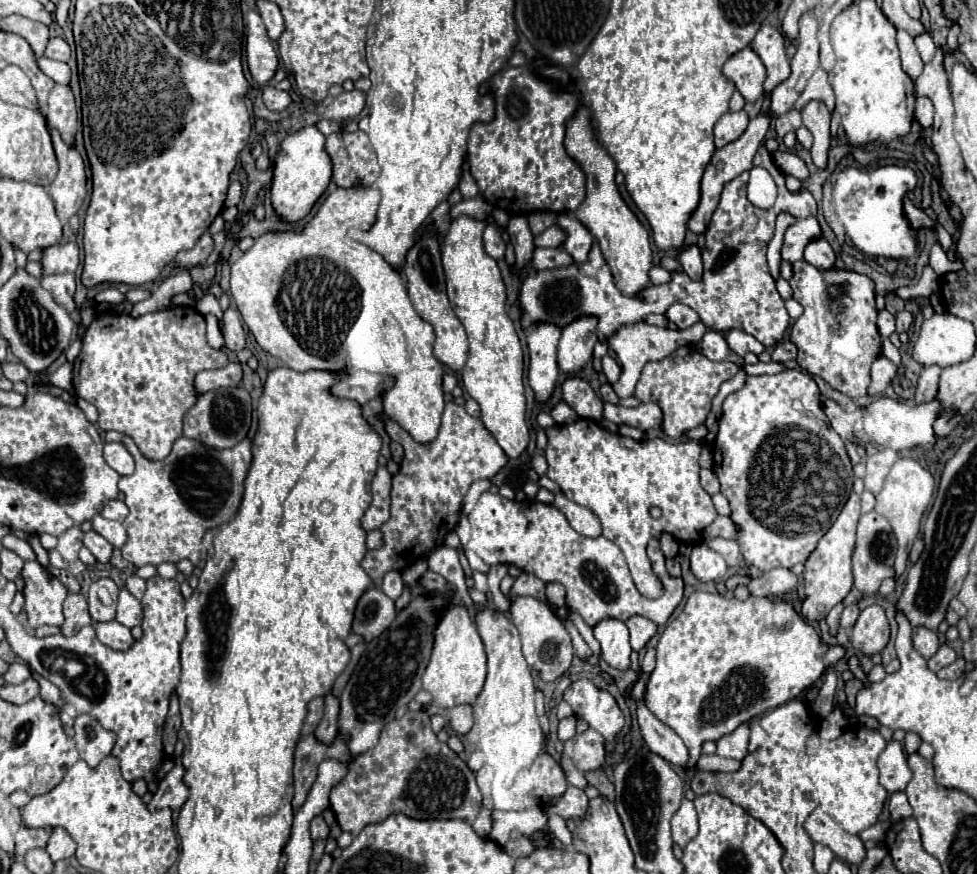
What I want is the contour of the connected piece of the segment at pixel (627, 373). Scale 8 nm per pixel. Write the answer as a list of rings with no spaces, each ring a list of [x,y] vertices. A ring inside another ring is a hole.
[[[638,321],[638,323],[632,323],[628,327],[620,327],[610,339],[608,339],[608,345],[614,349],[616,353],[616,359],[620,361],[622,365],[622,375],[620,379],[612,385],[612,389],[616,391],[618,397],[632,397],[634,395],[634,389],[636,389],[636,383],[640,379],[640,371],[646,363],[650,361],[662,361],[664,357],[672,355],[676,349],[680,347],[686,347],[686,345],[696,345],[702,335],[706,333],[706,327],[698,321],[694,325],[690,325],[688,329],[664,329],[664,327],[654,327],[654,325],[648,325],[644,321]]]

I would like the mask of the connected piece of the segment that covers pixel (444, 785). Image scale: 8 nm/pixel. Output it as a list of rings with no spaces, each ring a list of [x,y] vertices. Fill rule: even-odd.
[[[408,711],[400,719],[384,725],[378,745],[362,755],[348,751],[348,735],[338,733],[332,743],[322,743],[314,735],[300,737],[294,751],[294,811],[308,795],[308,771],[316,771],[324,759],[336,759],[348,765],[346,777],[330,791],[330,811],[336,815],[342,831],[354,837],[372,823],[382,823],[390,815],[402,813],[412,819],[450,819],[460,817],[472,823],[480,811],[480,791],[474,773],[430,729],[430,715]]]

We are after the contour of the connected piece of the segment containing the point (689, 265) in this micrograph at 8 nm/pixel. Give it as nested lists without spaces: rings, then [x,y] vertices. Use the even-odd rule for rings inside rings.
[[[698,245],[684,247],[676,255],[676,259],[678,259],[678,263],[682,265],[682,269],[686,271],[688,277],[692,277],[692,279],[700,279],[702,277],[702,253],[700,253]]]

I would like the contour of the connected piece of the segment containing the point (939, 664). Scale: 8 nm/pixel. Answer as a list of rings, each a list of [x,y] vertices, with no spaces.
[[[944,643],[944,645],[940,645],[938,653],[928,659],[928,667],[930,667],[932,671],[940,671],[942,667],[946,667],[946,665],[950,665],[950,663],[954,663],[954,661],[956,661],[954,649]]]

